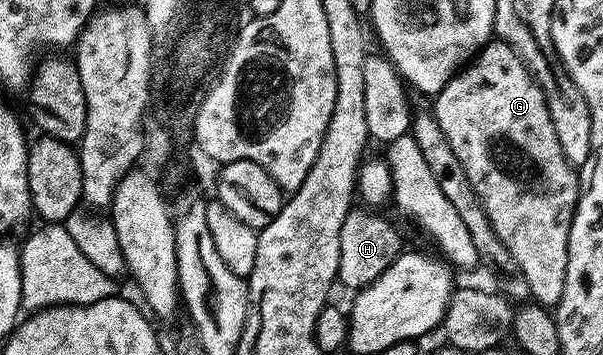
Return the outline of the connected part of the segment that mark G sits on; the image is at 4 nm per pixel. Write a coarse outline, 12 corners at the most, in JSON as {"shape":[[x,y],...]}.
{"shape":[[492,40],[436,121],[539,305],[582,178],[536,75]]}

